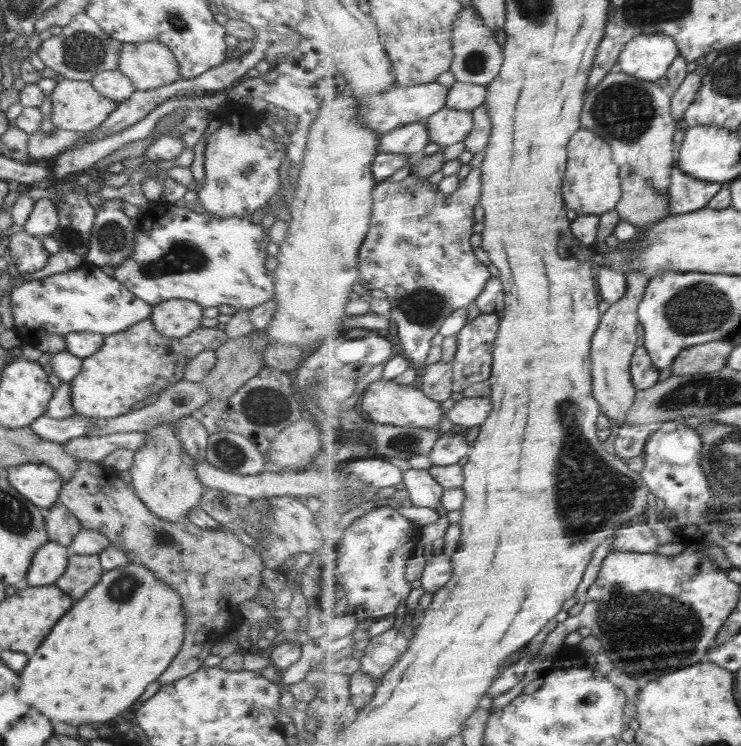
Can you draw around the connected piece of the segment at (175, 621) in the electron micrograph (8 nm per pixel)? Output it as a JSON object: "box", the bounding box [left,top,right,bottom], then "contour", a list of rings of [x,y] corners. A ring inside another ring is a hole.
{"box":[18,561,186,726],"contour":[[[135,561],[102,573],[100,580],[64,614],[22,672],[18,698],[36,706],[48,720],[70,726],[112,720],[132,706],[146,686],[154,682],[182,648],[186,615],[180,595]]]}

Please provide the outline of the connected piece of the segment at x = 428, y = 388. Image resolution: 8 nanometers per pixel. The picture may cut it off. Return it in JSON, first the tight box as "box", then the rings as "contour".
{"box":[422,361,454,402],"contour":[[[454,361],[446,364],[446,362],[438,362],[430,365],[423,372],[422,391],[427,392],[428,396],[438,402],[446,402],[452,399],[454,386]]]}

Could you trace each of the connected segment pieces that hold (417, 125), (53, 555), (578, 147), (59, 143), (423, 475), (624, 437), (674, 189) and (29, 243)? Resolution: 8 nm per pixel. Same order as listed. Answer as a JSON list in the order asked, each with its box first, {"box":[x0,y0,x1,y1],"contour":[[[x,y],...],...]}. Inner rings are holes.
[{"box":[380,121,432,154],"contour":[[[426,121],[412,122],[385,133],[380,141],[382,153],[393,152],[394,154],[416,154],[432,142]]]},{"box":[25,541,69,586],"contour":[[[48,541],[34,553],[25,576],[30,586],[54,585],[66,570],[69,554],[65,546]]]},{"box":[565,129,623,216],"contour":[[[580,129],[569,144],[569,172],[565,178],[565,201],[579,216],[606,214],[617,208],[623,197],[623,178],[614,161],[613,146],[593,130]]]},{"box":[28,127,85,162],"contour":[[[54,127],[50,132],[37,130],[28,137],[28,157],[33,162],[52,159],[62,151],[76,149],[77,142],[83,136],[85,133],[67,131],[58,127]]]},{"box":[402,469,448,516],"contour":[[[413,469],[406,471],[402,486],[410,493],[413,505],[435,509],[443,516],[448,511],[443,508],[445,486],[434,478],[428,469]]]},{"box":[615,423,656,459],"contour":[[[627,423],[620,428],[615,441],[618,456],[627,459],[645,455],[645,448],[652,438],[656,427]]]},{"box":[671,160,725,216],"contour":[[[680,160],[674,164],[671,184],[672,216],[690,214],[697,210],[705,209],[717,197],[717,194],[725,187],[722,182],[708,182],[688,174],[680,168]]]},{"box":[7,231,49,272],"contour":[[[26,231],[10,234],[7,246],[11,260],[19,272],[42,270],[49,259],[49,252],[34,235]]]}]

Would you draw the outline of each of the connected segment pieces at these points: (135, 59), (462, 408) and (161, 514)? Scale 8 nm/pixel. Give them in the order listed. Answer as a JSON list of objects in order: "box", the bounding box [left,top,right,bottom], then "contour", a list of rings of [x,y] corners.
[{"box":[117,41,181,90],"contour":[[[156,41],[121,43],[117,69],[129,78],[135,90],[152,90],[181,79],[175,56]]]},{"box":[448,396,494,431],"contour":[[[491,396],[465,397],[449,412],[448,418],[462,431],[481,428],[491,417],[494,407]]]},{"box":[129,424,206,522],"contour":[[[160,424],[147,432],[149,439],[142,445],[134,455],[133,465],[129,470],[132,477],[131,488],[138,496],[138,500],[144,503],[158,518],[168,522],[180,522],[187,518],[189,510],[198,507],[202,502],[202,496],[206,490],[200,482],[194,468],[195,462],[185,453],[180,439],[174,434],[172,424]]]}]

